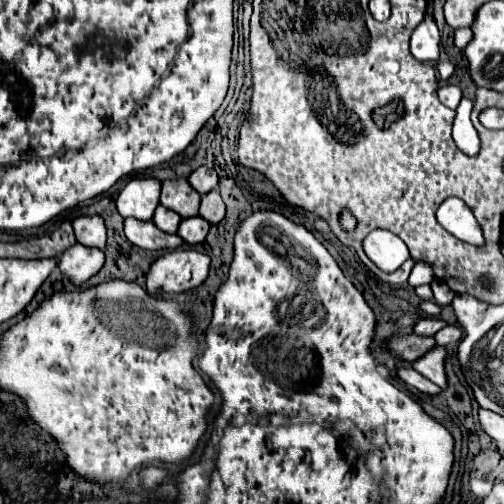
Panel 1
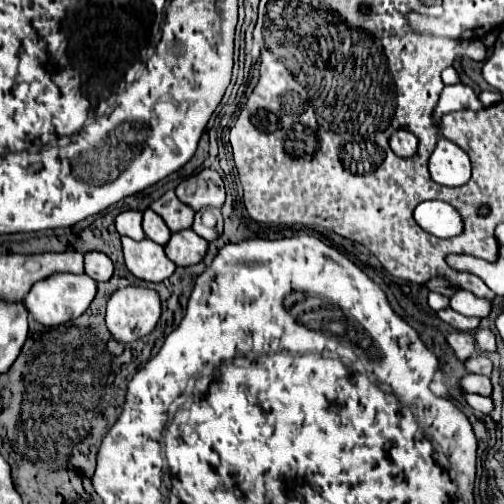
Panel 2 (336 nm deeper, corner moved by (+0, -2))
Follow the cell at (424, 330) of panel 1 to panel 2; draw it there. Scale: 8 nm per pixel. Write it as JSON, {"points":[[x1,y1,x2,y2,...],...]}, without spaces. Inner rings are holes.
{"points":[[452,332,446,336,446,342,450,344,450,348,454,350,458,360,466,360,470,358,470,354,476,354,478,348,474,344,474,334,472,332]]}

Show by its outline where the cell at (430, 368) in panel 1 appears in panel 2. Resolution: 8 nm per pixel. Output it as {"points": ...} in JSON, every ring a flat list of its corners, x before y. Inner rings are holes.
{"points":[[468,372,460,378,460,388,464,392,472,392,472,394,480,394,480,396,490,396,492,394,490,378,480,376,480,374,472,374,472,372]]}

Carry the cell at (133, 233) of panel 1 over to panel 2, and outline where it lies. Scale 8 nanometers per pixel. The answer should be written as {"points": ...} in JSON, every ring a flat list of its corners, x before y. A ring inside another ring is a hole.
{"points":[[122,236,122,248,124,248,126,268,140,280,162,282,170,278,176,270,174,262,166,258,164,246,152,242,150,238,136,242,132,238]]}

